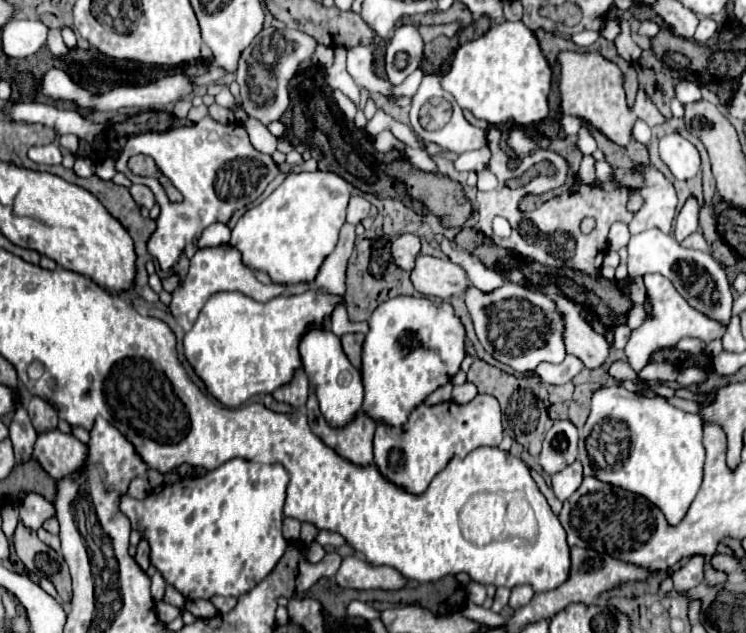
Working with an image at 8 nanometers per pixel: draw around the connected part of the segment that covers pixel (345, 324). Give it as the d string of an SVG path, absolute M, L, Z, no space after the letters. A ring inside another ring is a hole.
M343 305L335 309L333 319L331 319L331 331L335 335L345 335L345 333L363 333L363 335L367 335L367 329L369 329L367 323L351 323L347 319L347 311L345 311Z

